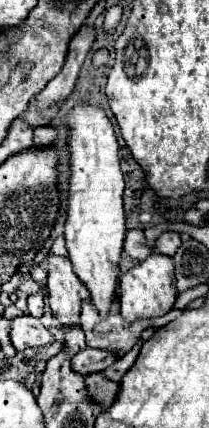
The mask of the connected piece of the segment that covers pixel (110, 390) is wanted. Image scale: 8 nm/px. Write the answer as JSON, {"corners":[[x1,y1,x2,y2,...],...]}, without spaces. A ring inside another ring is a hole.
{"corners":[[102,373,86,375,86,387,88,387,88,391,90,391,92,401,98,403,104,411,110,409,110,405,114,403,114,399,116,399,116,395,118,395,118,389,120,389,118,383,104,379]]}

